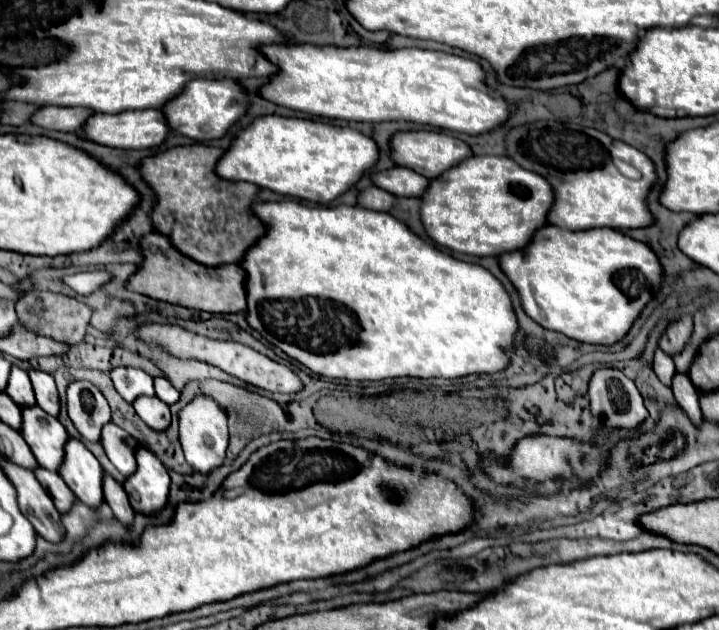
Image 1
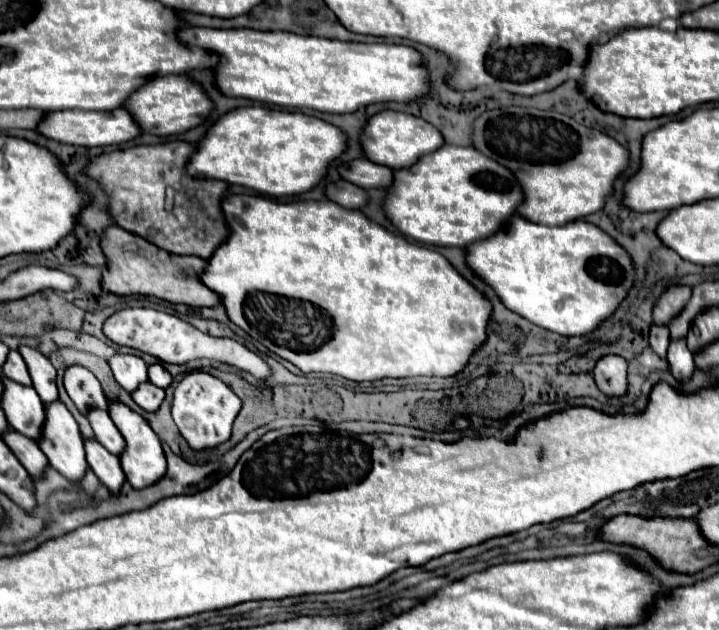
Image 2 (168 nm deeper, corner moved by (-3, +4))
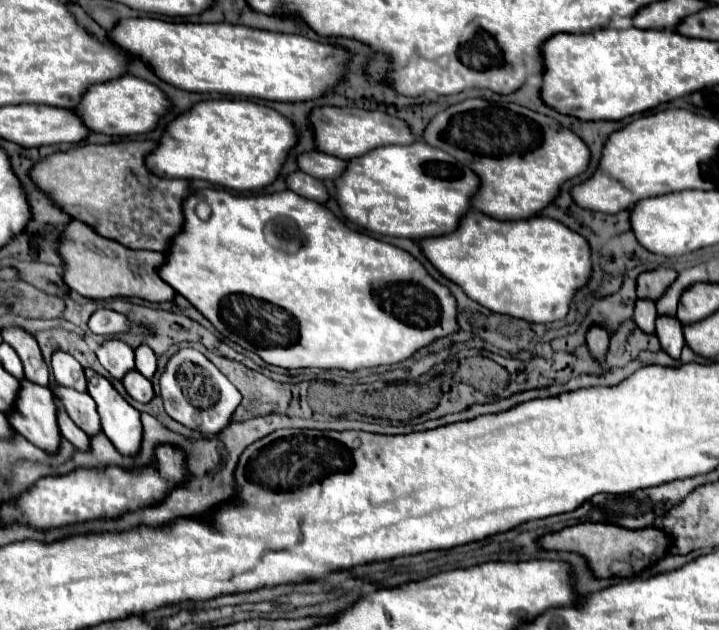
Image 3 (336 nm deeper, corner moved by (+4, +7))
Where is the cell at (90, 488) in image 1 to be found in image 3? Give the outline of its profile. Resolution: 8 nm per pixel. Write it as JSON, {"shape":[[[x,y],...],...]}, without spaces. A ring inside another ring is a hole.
{"shape":[[[20,380],[20,390],[14,408],[6,414],[10,426],[26,440],[46,452],[56,452],[60,430],[56,424],[56,404],[50,388]]]}

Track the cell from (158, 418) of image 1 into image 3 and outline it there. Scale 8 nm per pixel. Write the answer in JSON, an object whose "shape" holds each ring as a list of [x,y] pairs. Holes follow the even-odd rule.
{"shape":[[[130,370],[124,378],[122,378],[122,384],[126,388],[126,392],[138,400],[138,402],[150,402],[152,396],[154,396],[154,390],[152,390],[152,384],[148,378],[144,378],[140,372],[136,370]]]}

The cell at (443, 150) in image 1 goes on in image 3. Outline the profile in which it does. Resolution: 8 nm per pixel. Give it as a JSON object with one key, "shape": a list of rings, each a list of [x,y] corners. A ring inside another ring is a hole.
{"shape":[[[348,106],[312,108],[310,126],[312,126],[316,150],[342,160],[360,156],[366,150],[372,150],[374,146],[380,146],[380,144],[412,144],[416,140],[408,124],[400,118],[392,118],[384,112],[368,112],[360,108],[348,108]]]}

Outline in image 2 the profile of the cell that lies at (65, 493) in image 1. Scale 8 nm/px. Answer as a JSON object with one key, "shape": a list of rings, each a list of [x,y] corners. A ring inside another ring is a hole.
{"shape":[[[11,429],[11,435],[7,435],[7,439],[3,439],[3,441],[11,447],[15,457],[23,463],[23,467],[29,471],[29,475],[35,481],[43,479],[43,473],[49,467],[49,463],[37,443],[31,443],[31,439],[23,439],[23,435],[19,435],[13,429]]]}

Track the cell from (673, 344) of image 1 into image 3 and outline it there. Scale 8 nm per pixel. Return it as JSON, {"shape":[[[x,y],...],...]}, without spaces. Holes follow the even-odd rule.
{"shape":[[[656,268],[650,272],[642,272],[636,280],[636,296],[656,300],[660,294],[668,290],[668,286],[676,280],[678,272],[672,268]]]}

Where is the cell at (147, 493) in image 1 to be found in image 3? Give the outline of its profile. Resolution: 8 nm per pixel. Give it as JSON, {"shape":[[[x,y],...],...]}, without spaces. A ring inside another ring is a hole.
{"shape":[[[86,368],[84,374],[88,394],[98,404],[102,432],[110,438],[110,442],[118,448],[118,452],[134,456],[140,448],[140,436],[142,436],[140,412],[134,410],[104,376],[96,374],[90,368]]]}

